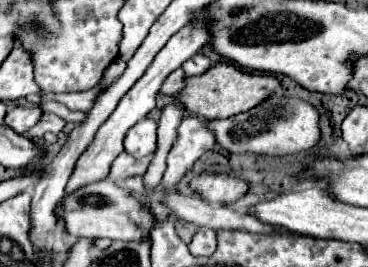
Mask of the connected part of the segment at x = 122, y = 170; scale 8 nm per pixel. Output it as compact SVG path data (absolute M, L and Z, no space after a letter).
M122 152L114 164L112 164L112 172L110 172L110 180L114 182L120 182L122 178L128 178L128 176L134 176L134 174L144 174L150 166L150 160L152 160L154 154L146 156L146 158L132 158L130 154Z

